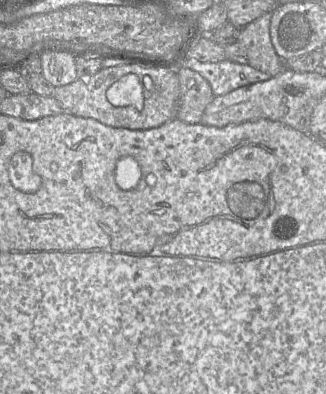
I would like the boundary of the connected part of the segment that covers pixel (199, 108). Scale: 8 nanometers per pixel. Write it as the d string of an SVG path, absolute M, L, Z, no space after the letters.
M189 68L176 69L179 79L179 100L175 118L196 124L201 121L207 105L214 98L208 81Z

